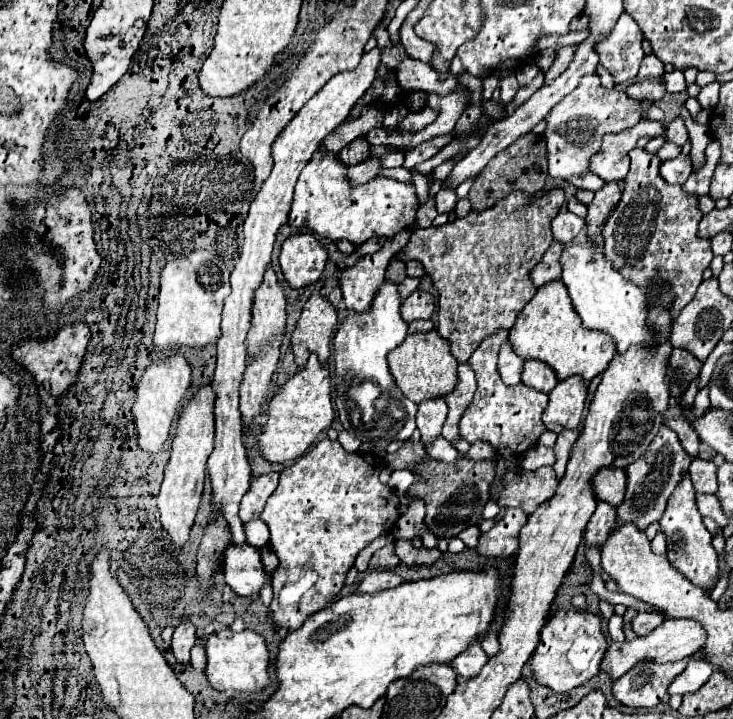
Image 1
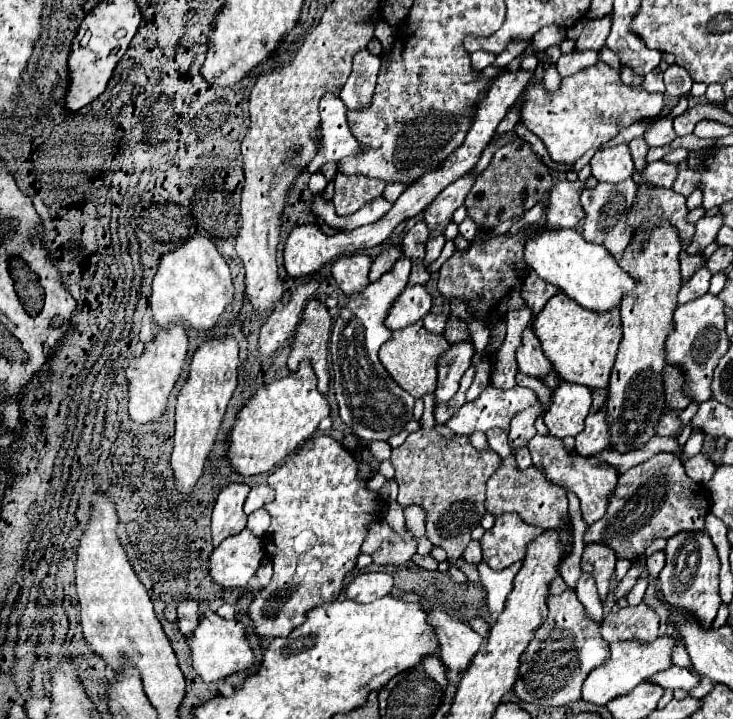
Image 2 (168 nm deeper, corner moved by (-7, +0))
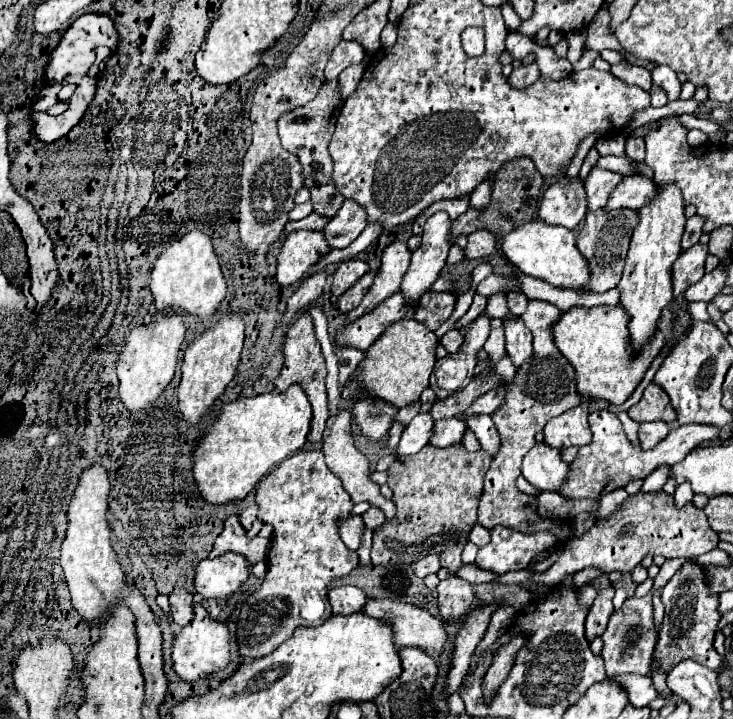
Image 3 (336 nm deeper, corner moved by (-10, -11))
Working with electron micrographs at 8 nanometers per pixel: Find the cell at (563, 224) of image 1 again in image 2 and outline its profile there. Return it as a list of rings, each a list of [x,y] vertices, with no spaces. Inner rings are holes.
[[[561,181],[551,187],[549,203],[547,203],[547,225],[553,229],[573,229],[579,221],[583,221],[585,211],[579,203],[581,183]]]

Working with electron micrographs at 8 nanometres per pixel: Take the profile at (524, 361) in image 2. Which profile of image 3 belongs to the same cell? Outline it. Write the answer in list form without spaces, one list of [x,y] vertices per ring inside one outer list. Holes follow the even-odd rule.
[[[520,318],[504,322],[502,328],[506,336],[506,352],[510,354],[514,366],[524,364],[532,356],[532,334]]]

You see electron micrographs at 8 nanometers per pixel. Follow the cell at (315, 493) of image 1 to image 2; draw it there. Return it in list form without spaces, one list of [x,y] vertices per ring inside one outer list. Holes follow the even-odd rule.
[[[327,435],[311,437],[297,453],[293,453],[269,475],[267,483],[275,489],[275,499],[265,505],[271,515],[271,527],[263,537],[263,549],[273,561],[273,579],[249,605],[249,617],[261,637],[287,637],[297,625],[305,623],[307,611],[317,605],[331,603],[341,595],[343,579],[355,567],[359,547],[369,533],[369,525],[381,517],[381,509],[387,503],[377,491],[367,487],[367,479],[359,477],[357,459],[351,451]]]

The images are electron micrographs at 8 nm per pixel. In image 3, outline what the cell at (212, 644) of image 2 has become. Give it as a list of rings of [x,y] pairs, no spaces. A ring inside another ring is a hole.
[[[194,602],[192,608],[194,608],[194,620],[190,624],[186,624],[184,628],[176,630],[174,640],[172,640],[172,668],[182,680],[188,680],[188,682],[196,682],[196,680],[224,668],[230,660],[228,628],[222,622],[212,620],[202,604]]]

